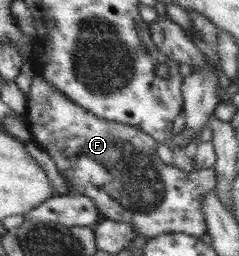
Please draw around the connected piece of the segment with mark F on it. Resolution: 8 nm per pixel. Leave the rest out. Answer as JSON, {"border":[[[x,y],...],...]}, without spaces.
{"border":[[[41,74],[33,77],[30,91],[28,91],[27,114],[25,115],[24,121],[27,123],[30,134],[32,134],[32,141],[41,146],[40,148],[52,158],[52,161],[56,164],[56,168],[66,177],[66,180],[69,182],[69,194],[89,196],[95,202],[96,208],[104,214],[106,219],[130,224],[134,227],[134,231],[138,235],[148,237],[148,240],[169,233],[183,233],[196,237],[201,237],[206,233],[206,220],[204,220],[201,206],[203,205],[205,194],[209,190],[213,190],[216,186],[216,169],[208,168],[186,172],[180,170],[175,165],[164,164],[157,154],[158,142],[150,137],[148,133],[140,131],[140,129],[130,125],[96,117],[92,112],[82,109],[78,104],[68,99],[66,94],[56,91],[49,82],[46,82],[41,77]]]}

